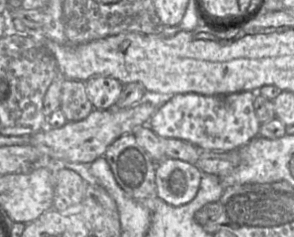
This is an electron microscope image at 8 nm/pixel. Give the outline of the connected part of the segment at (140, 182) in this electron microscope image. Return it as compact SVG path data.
M132 133L117 138L107 148L104 157L117 183L129 197L139 202L158 198L155 182L157 163Z

